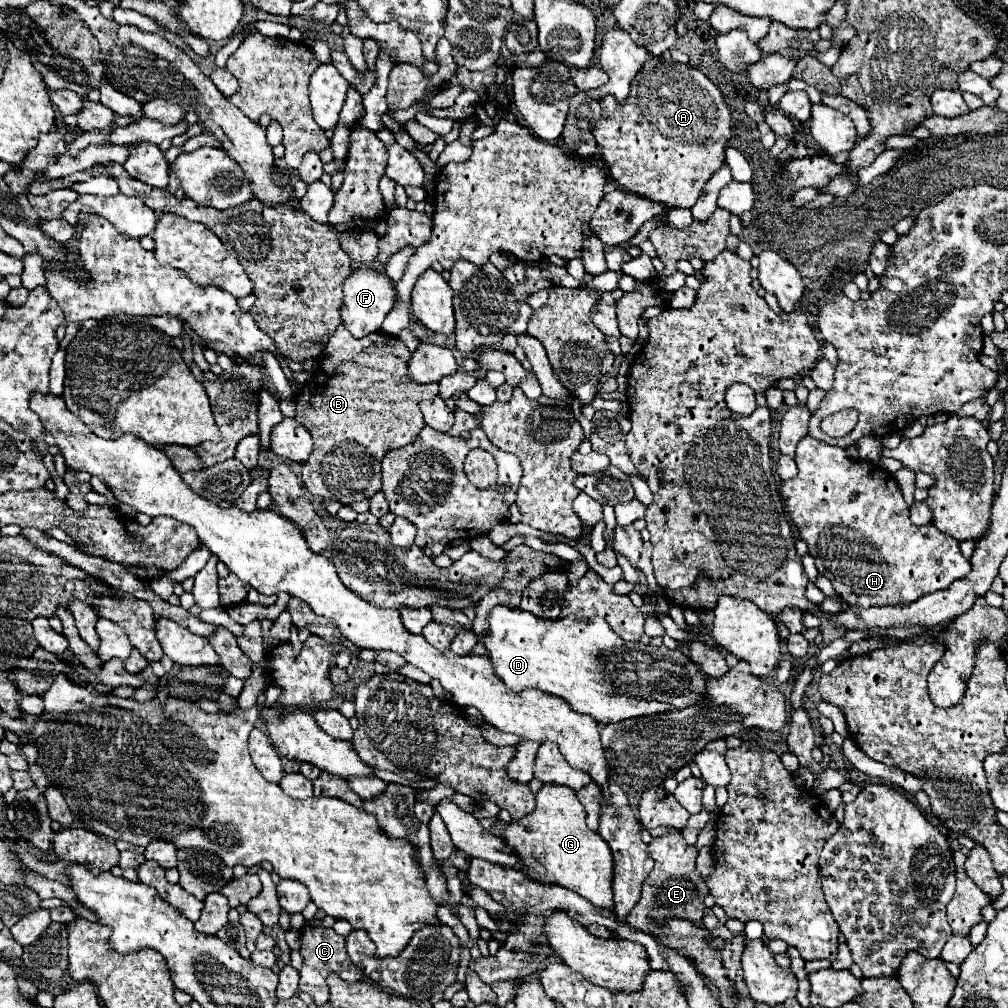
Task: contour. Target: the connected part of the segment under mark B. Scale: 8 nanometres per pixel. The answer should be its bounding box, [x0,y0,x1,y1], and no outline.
[297,326,439,504]

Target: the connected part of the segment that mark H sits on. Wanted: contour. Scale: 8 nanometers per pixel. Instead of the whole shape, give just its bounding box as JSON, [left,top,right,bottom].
[781,436,971,608]

